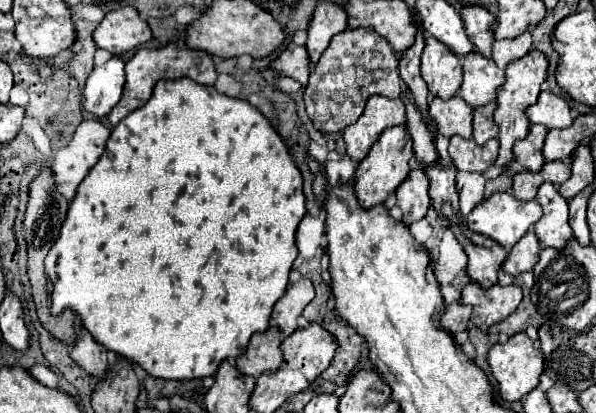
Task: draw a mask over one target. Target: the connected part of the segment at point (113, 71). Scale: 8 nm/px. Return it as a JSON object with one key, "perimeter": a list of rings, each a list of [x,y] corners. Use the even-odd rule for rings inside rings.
{"perimeter":[[[112,56],[102,66],[96,66],[86,78],[86,86],[84,86],[86,112],[98,118],[108,116],[108,112],[120,100],[124,84],[126,84],[124,60],[120,56]]]}

